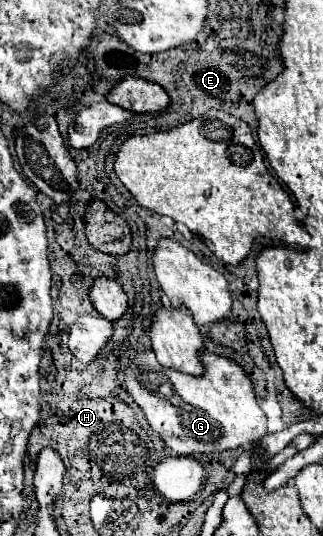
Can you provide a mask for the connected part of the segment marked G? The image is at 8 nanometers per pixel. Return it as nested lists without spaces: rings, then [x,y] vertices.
[[[146,350],[142,354],[136,354],[134,362],[124,370],[126,374],[126,390],[130,396],[136,400],[136,404],[144,410],[148,424],[154,428],[154,432],[160,434],[160,438],[166,442],[168,448],[178,452],[180,456],[190,456],[190,454],[212,454],[212,452],[224,452],[232,448],[248,448],[260,442],[266,434],[266,414],[260,408],[260,402],[254,394],[254,384],[244,372],[244,368],[230,360],[222,358],[210,352],[204,352],[204,366],[208,366],[208,374],[204,378],[192,378],[190,374],[180,374],[176,370],[164,370],[154,352]]]

